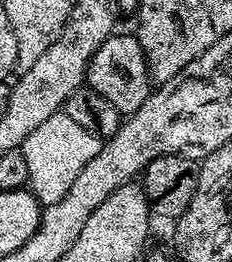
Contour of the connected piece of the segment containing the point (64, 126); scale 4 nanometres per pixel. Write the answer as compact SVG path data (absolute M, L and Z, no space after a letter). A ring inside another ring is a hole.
M65 112L53 114L20 147L24 160L28 160L28 190L43 207L56 204L56 200L63 198L68 188L72 188L72 182L76 180L76 176L80 176L84 164L88 164L88 160L92 160L92 156L100 152L102 144L103 139L88 132Z

